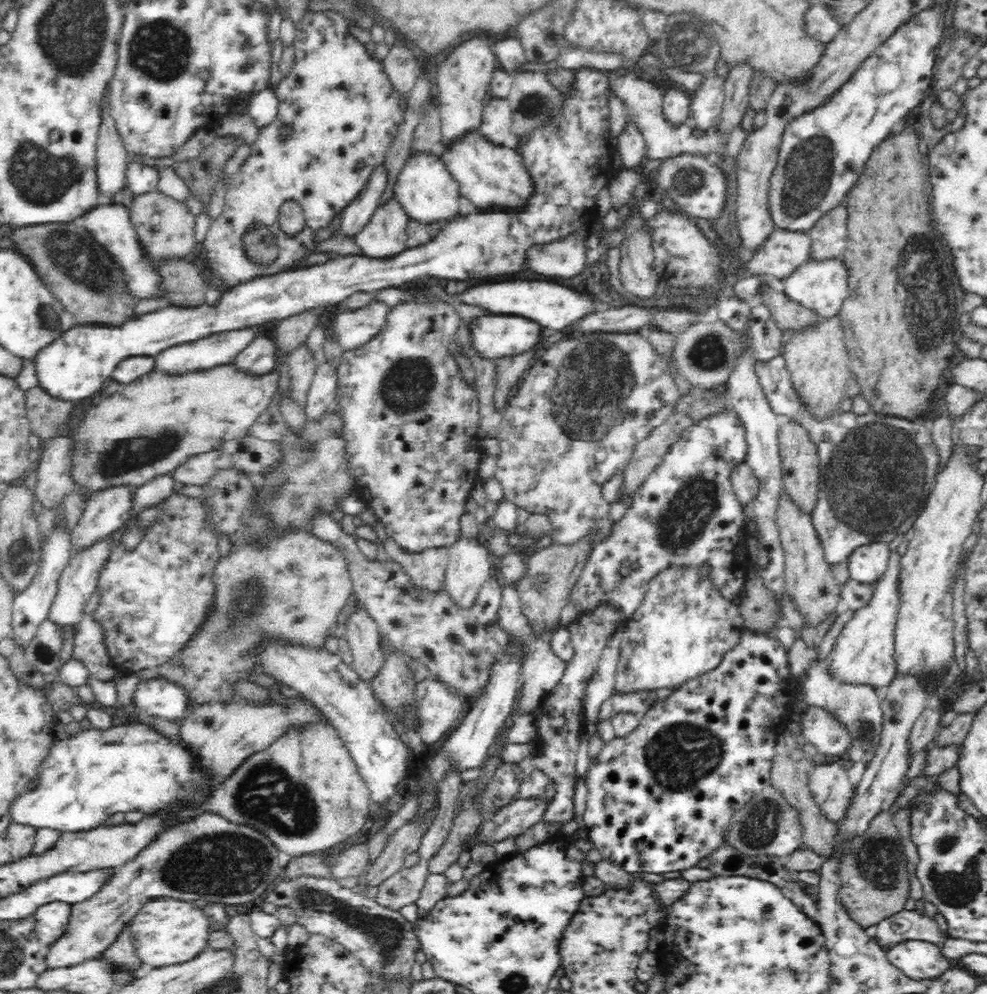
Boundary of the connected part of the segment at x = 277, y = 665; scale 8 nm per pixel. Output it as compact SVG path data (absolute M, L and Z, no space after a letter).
M268 646L260 655L262 672L294 689L306 698L312 707L322 715L322 719L337 731L337 735L356 762L359 773L372 790L372 800L390 800L397 786L407 774L407 759L410 753L400 734L390 724L385 711L379 704L367 681L346 665L337 654L326 649L302 649L300 647Z

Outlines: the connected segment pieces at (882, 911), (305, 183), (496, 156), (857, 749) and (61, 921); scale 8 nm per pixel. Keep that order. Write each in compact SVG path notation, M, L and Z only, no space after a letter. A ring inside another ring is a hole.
M953 766L944 774L924 778L916 776L912 782L908 782L900 789L898 798L890 806L888 811L880 812L874 820L871 820L868 830L852 840L852 848L844 855L844 861L840 864L839 872L841 885L839 886L837 897L841 905L847 910L848 916L862 928L877 925L881 920L892 916L894 912L904 908L904 900L908 898L909 882L906 874L906 858L899 844L899 834L897 826L894 824L894 814L903 808L909 808L911 800L921 793L922 789L928 785L939 785L957 797L962 793L958 788L960 782L960 772Z
M306 11L302 20L295 24L295 40L292 44L295 56L292 69L273 90L280 102L276 121L260 130L256 142L250 145L250 156L240 170L231 176L223 211L212 220L202 243L198 263L200 266L202 262L208 264L215 274L215 280L222 282L225 289L246 284L254 278L305 268L304 262L316 254L314 247L328 234L328 224L334 220L334 216L342 212L364 188L373 169L385 162L408 103L392 91L383 63L367 53L364 44L348 31L345 18L338 12ZM282 126L292 126L293 129L293 136L286 142L278 139L278 130ZM290 201L300 204L305 216L303 230L295 235L284 233L278 219L281 208ZM250 224L265 224L274 234L279 254L272 264L258 265L247 257L243 238Z
M473 133L451 149L441 147L438 154L458 183L461 196L475 204L476 209L497 209L518 214L520 209L528 209L536 195L535 180L525 166L523 156L515 147L492 144L478 133Z
M817 657L810 664L810 676L803 685L804 704L820 706L830 713L842 725L850 737L850 746L846 749L844 759L846 764L862 762L868 764L882 742L882 728L884 728L884 712L881 708L882 692L868 685L842 684L829 676L828 659L820 660Z
M52 901L39 906L33 914L35 920L33 934L44 948L64 934L72 914L72 906L72 903Z

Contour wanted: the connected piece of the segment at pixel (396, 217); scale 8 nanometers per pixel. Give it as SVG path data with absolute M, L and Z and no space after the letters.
M392 196L379 204L368 224L354 236L355 242L366 257L393 257L407 248L409 224L410 217Z

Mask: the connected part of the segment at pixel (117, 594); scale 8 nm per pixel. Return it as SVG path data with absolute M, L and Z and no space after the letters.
M173 490L161 503L157 504L156 518L151 525L144 527L142 531L143 537L135 547L127 547L121 539L112 542L108 556L105 558L104 566L100 570L100 576L98 576L96 582L98 600L96 608L92 611L92 616L95 622L97 622L97 625L102 629L102 633L104 633L104 647L108 651L111 664L118 676L125 676L131 672L138 672L139 670L148 670L149 667L159 667L161 664L164 664L164 661L178 654L184 648L184 644L190 640L192 634L196 634L197 627L201 625L203 618L206 618L206 614L208 614L210 604L213 603L214 598L212 570L216 566L215 562L217 558L220 556L218 539L211 529L205 526L205 514L199 499L185 496L178 492L178 490Z

